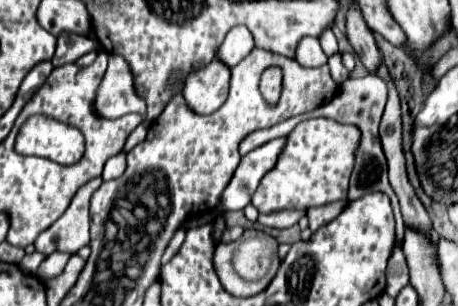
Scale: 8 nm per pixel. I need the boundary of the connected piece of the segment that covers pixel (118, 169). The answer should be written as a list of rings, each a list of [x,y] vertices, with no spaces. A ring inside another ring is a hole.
[[[119,153],[119,155],[111,157],[111,159],[105,163],[101,177],[103,177],[105,181],[107,181],[107,179],[115,179],[115,177],[121,177],[123,171],[125,171],[125,153]]]

